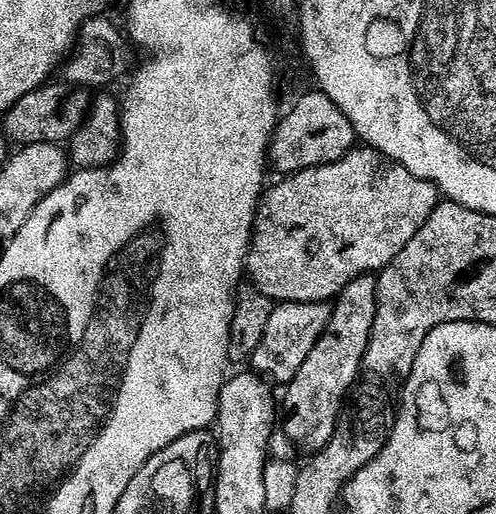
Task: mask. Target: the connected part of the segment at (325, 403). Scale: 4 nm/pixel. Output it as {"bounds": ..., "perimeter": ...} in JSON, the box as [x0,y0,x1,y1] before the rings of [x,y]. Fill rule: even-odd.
{"bounds":[279,274,377,452],"perimeter":[[[372,274],[355,277],[332,300],[333,312],[311,353],[303,357],[303,365],[295,369],[295,377],[284,384],[285,400],[279,403],[279,427],[298,452],[321,451],[338,430],[337,414],[349,386],[357,379],[361,358],[365,355],[371,325],[375,315],[377,281]]]}

